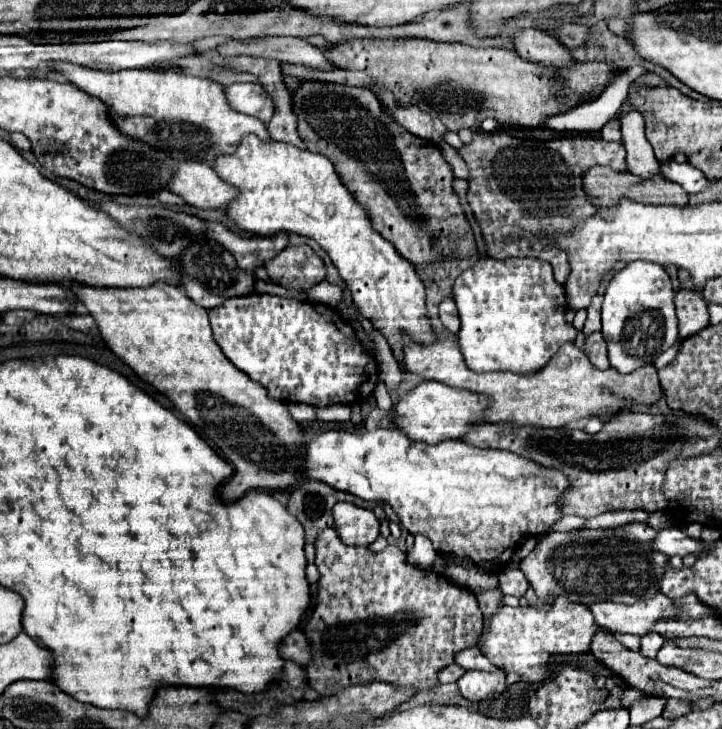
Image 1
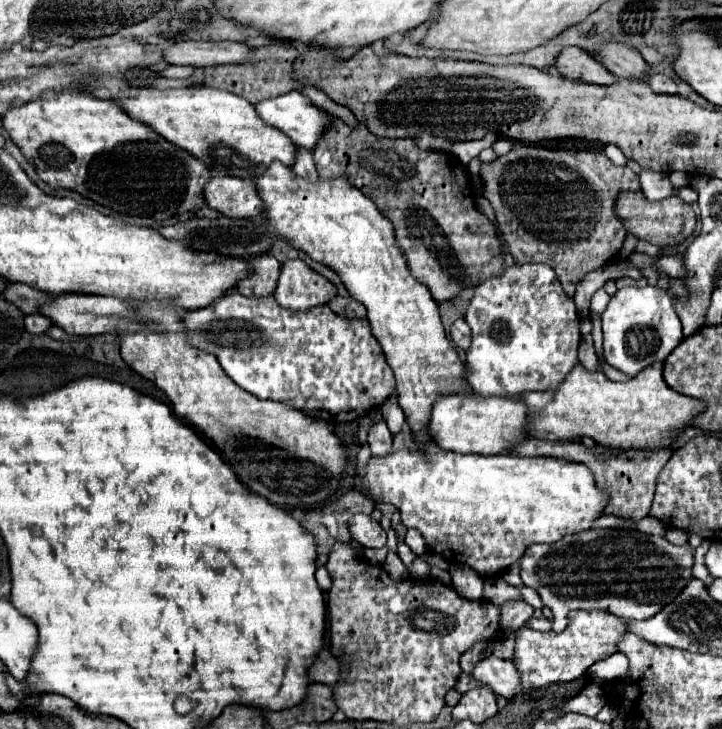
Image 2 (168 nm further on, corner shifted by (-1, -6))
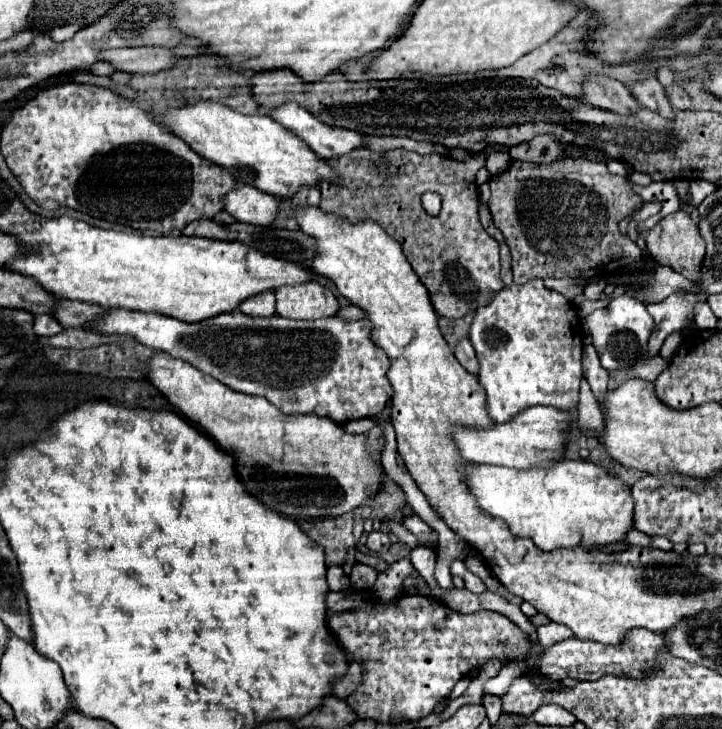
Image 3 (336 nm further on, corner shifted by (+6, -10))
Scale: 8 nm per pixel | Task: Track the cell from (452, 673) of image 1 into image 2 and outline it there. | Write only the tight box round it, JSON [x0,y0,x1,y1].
[454,674,482,694]

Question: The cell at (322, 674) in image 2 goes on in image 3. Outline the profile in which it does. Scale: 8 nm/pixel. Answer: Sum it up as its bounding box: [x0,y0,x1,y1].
[333,660,363,698]

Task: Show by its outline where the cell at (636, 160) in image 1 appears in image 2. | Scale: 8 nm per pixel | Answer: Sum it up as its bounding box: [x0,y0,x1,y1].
[638,168,696,204]

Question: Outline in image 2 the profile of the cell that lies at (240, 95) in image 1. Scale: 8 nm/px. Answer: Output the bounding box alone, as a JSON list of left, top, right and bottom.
[254,90,328,150]

